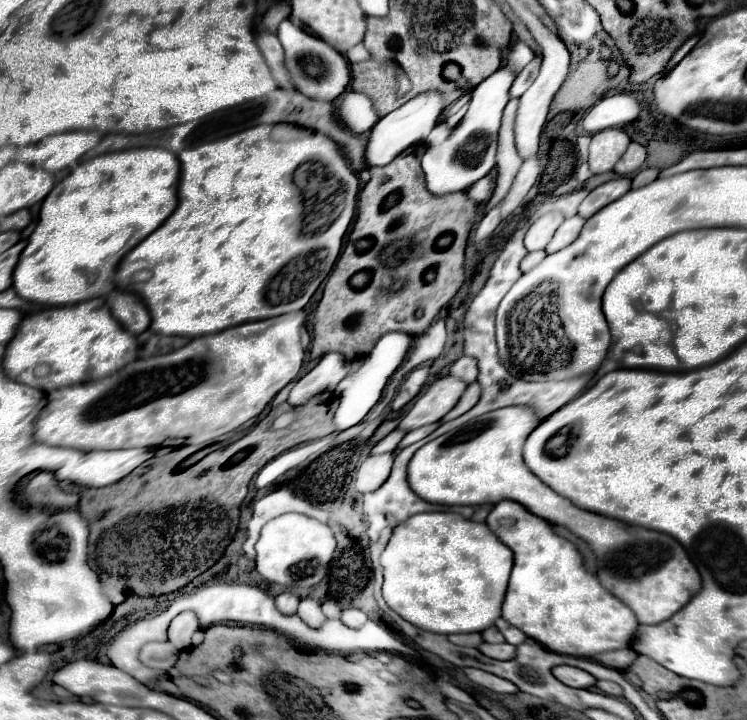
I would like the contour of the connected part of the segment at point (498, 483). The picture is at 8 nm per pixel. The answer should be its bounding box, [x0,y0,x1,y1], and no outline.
[407,406,701,624]

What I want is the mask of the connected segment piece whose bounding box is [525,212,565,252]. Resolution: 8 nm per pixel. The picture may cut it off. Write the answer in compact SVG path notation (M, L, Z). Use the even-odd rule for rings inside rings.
M549 212L549 214L545 214L545 216L541 216L531 228L529 228L529 232L527 232L527 236L525 236L525 248L529 250L529 252L533 252L533 250L545 250L547 248L547 244L549 244L549 240L553 238L553 234L557 232L557 228L563 224L563 214L559 214L559 212Z

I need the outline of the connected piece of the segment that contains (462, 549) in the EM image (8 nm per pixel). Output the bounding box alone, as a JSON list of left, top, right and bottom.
[381,512,513,634]

